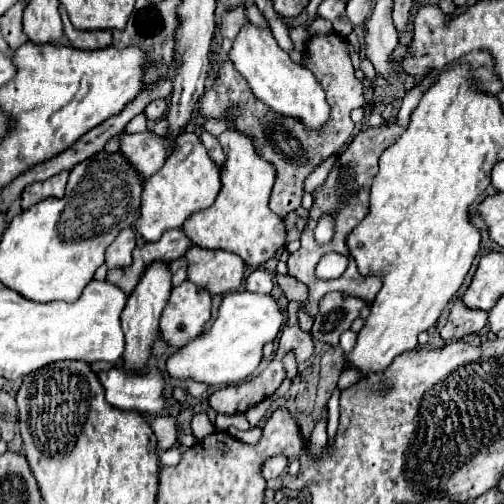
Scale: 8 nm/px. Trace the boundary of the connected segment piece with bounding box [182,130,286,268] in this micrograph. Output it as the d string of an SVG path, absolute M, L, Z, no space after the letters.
M238 130L222 132L218 142L222 142L224 152L228 152L222 168L222 190L210 208L186 218L182 230L196 246L230 250L244 258L250 268L258 268L286 244L286 220L268 206L276 168L254 150L250 136Z

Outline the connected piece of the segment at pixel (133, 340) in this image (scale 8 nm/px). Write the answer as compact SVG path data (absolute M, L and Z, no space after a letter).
M156 260L146 268L140 276L140 282L136 284L134 292L128 296L126 308L122 312L122 330L126 336L126 350L124 350L124 364L126 368L142 368L148 362L150 348L156 342L158 336L158 322L162 316L162 310L166 306L166 300L172 290L172 272L168 268L166 260Z

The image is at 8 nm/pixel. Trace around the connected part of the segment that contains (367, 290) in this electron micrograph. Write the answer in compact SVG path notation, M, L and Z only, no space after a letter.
M350 258L350 264L346 268L346 272L342 274L342 278L338 280L324 280L326 286L326 294L332 290L342 290L342 292L350 292L352 296L364 298L368 302L372 302L382 286L382 278L380 276L362 276L354 264L354 260Z

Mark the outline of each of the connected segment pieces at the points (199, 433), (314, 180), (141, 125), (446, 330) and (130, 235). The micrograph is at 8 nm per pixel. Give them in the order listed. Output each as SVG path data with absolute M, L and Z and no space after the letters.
M196 414L192 418L192 434L196 440L204 440L208 434L212 434L216 428L214 424L208 420L206 414Z
M334 154L334 156L330 156L326 162L322 162L308 178L306 178L306 192L312 192L312 190L316 190L324 180L326 180L326 176L330 174L330 170L332 170L332 166L334 166L334 162L338 160L338 156Z
M144 114L134 116L134 118L128 122L126 130L128 130L130 134L132 134L132 132L144 132L144 130L148 130L148 120L146 120L146 116L144 116Z
M458 298L454 302L454 306L450 308L448 320L446 320L444 328L440 330L440 336L444 338L444 342L460 340L462 336L478 334L486 326L486 322L488 322L488 312L486 310L466 308L462 298Z
M122 230L114 244L105 253L105 264L112 268L124 268L132 266L132 250L136 248L136 232L134 230Z

